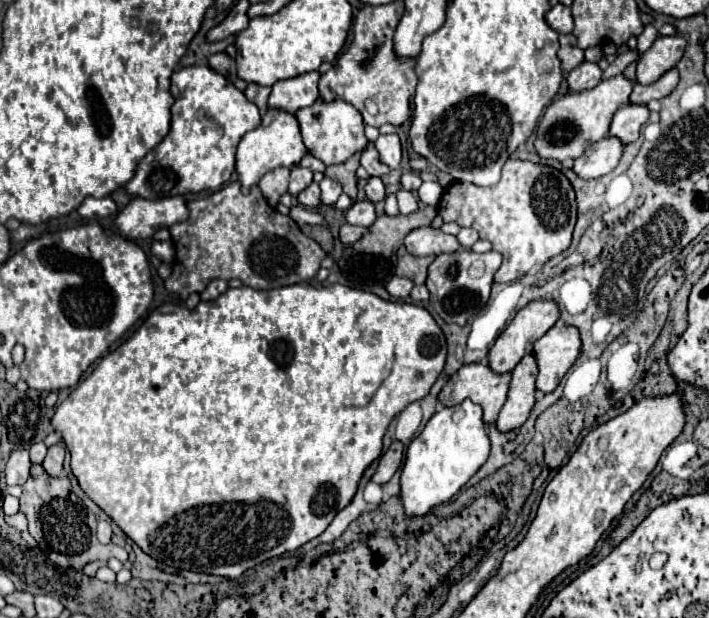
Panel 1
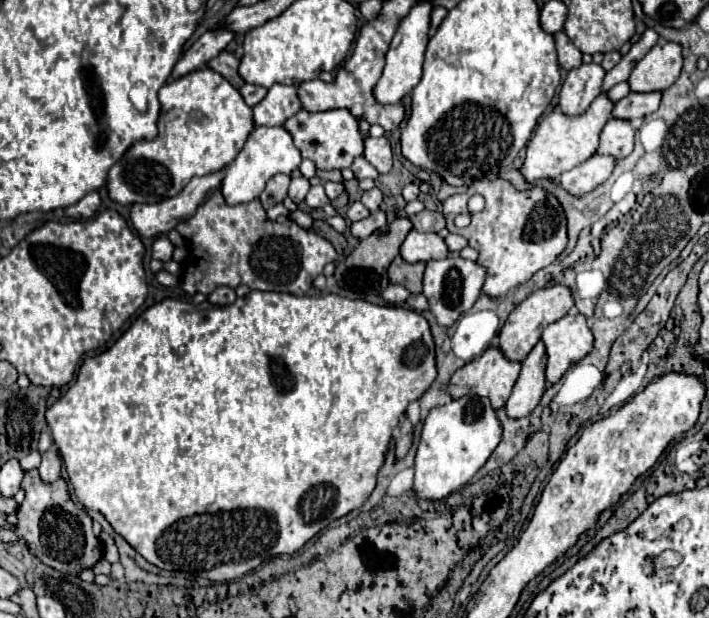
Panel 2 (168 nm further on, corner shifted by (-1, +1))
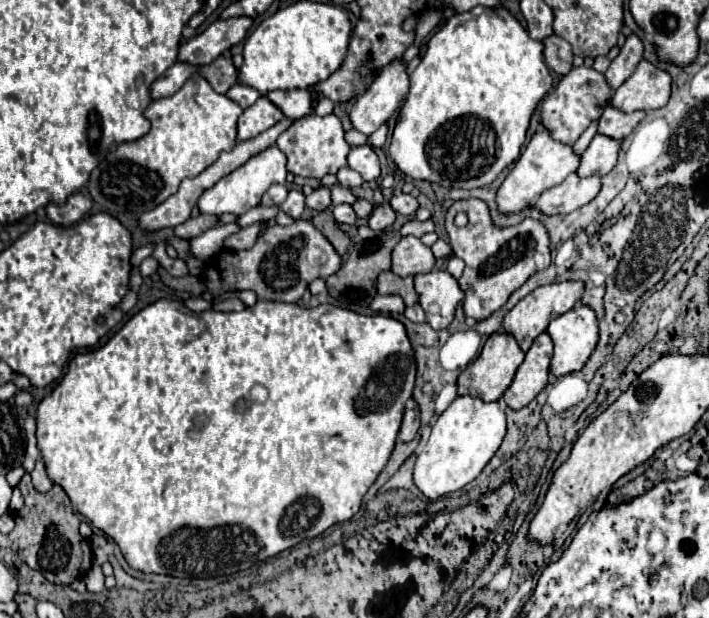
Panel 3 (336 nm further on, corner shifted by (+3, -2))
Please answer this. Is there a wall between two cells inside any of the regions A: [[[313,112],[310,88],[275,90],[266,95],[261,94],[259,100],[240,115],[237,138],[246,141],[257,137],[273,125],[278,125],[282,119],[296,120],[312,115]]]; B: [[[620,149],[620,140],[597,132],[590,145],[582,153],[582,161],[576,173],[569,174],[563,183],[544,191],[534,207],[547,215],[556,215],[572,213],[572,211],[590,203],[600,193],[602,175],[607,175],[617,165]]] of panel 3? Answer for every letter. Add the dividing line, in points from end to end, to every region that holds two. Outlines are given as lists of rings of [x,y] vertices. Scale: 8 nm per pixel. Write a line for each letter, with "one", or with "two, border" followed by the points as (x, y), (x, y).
A: two, border (265, 96), (277, 106), (286, 117)
B: two, border (576, 171), (580, 176), (596, 174), (601, 178)

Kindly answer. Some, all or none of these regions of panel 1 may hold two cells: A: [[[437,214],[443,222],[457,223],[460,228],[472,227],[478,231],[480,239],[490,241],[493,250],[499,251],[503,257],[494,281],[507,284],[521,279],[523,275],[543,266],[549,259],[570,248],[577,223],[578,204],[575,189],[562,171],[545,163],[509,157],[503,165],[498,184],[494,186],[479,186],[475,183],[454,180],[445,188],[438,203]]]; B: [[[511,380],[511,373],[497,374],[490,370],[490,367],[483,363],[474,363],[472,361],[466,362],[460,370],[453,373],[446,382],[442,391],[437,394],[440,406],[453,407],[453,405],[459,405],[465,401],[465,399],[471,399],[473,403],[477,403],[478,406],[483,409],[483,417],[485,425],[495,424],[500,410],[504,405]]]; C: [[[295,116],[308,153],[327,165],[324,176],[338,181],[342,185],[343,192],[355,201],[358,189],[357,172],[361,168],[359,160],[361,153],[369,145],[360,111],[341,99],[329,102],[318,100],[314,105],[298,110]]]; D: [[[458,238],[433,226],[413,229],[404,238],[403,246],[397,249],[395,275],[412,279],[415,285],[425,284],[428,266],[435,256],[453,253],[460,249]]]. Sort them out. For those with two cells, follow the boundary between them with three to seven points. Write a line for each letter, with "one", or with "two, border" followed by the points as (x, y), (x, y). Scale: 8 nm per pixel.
A: one
B: one
C: two, border (362, 151), (357, 151), (343, 162), (327, 166)
D: two, border (403, 246), (415, 256), (428, 254), (434, 256)

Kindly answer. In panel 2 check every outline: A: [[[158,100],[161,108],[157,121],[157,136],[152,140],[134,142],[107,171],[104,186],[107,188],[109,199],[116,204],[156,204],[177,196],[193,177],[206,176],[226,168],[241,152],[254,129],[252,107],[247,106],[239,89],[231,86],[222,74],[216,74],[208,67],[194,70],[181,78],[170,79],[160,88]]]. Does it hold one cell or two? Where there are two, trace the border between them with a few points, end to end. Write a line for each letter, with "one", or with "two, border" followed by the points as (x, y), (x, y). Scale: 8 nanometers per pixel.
A: one

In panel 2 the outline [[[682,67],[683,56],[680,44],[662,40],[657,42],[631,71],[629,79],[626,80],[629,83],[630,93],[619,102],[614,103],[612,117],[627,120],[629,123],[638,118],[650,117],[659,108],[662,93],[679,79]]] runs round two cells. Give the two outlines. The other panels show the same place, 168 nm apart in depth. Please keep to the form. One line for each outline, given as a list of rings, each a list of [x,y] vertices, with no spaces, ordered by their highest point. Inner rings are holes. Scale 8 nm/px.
[[[660,40],[637,62],[626,80],[630,92],[661,92],[670,88],[682,72],[683,56],[680,44]]]
[[[630,92],[628,96],[614,103],[611,115],[613,118],[627,120],[629,123],[638,118],[650,117],[659,108],[661,99],[661,92]]]

